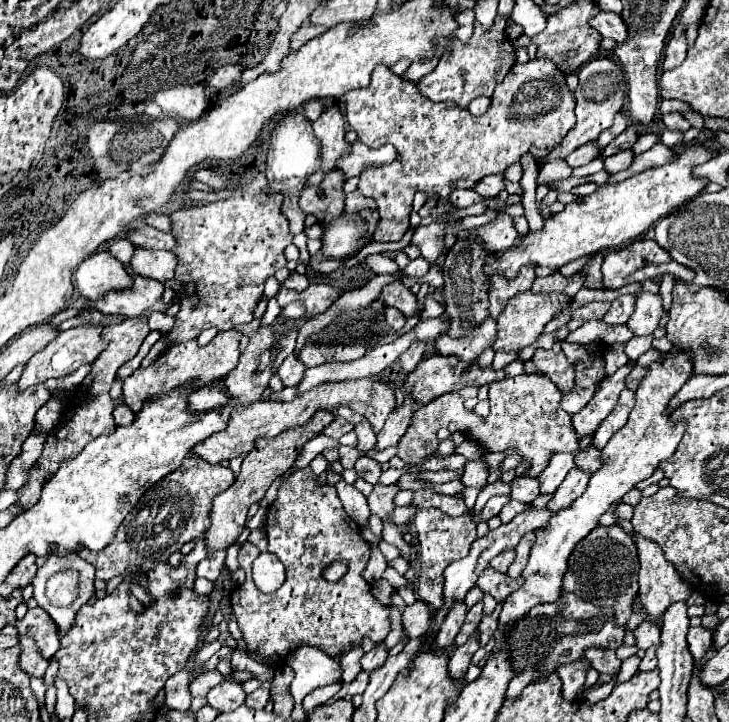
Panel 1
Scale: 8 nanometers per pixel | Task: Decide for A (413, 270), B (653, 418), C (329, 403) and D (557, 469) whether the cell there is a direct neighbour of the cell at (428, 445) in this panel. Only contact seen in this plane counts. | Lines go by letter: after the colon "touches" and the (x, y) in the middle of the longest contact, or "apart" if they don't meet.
A: apart
B: touches (602, 462)
C: apart
D: touches (551, 459)

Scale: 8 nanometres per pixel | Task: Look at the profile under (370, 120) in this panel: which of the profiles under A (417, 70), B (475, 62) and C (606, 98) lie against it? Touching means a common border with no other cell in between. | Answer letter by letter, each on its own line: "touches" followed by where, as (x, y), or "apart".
A: touches (409, 79)
B: touches (438, 101)
C: touches (571, 127)

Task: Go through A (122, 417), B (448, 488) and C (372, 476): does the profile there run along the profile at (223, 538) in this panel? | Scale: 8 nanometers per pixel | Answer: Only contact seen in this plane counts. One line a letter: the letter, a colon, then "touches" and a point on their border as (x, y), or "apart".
A: apart
B: apart
C: apart

